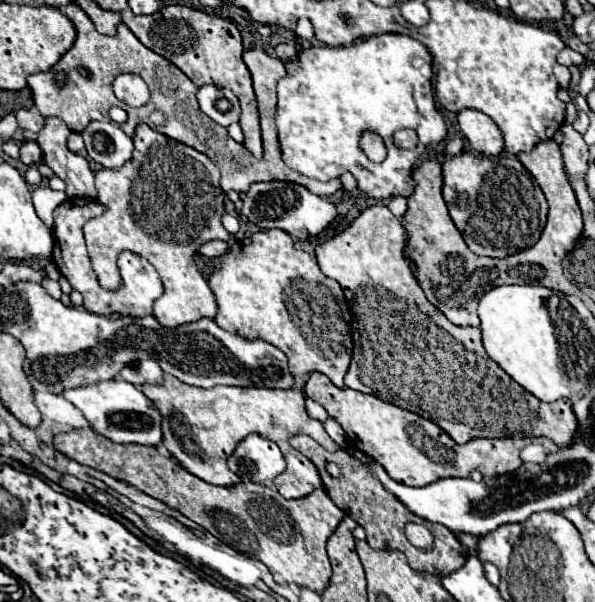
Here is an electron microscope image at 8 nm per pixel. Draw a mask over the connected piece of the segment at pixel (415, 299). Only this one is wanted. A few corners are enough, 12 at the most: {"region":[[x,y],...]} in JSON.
{"region":[[384,204],[316,248],[356,320],[346,386],[474,438],[574,438],[452,324]]}

